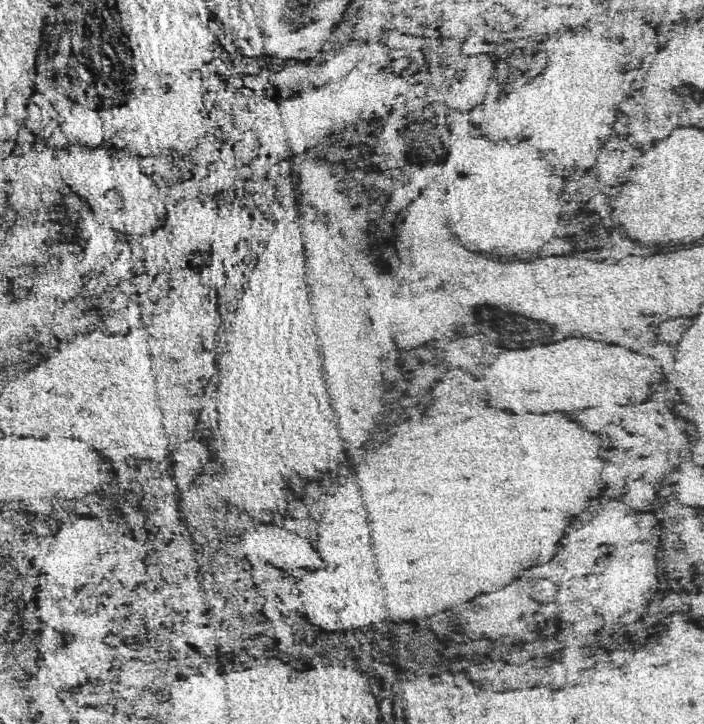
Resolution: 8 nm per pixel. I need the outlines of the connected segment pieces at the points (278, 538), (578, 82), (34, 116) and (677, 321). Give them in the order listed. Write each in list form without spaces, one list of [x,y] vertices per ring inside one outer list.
[[[254,526],[240,536],[240,544],[250,564],[260,562],[282,572],[318,566],[316,548],[282,526]]]
[[[586,28],[554,32],[546,38],[530,42],[528,52],[516,50],[496,64],[492,76],[486,82],[480,130],[486,138],[498,142],[532,138],[544,160],[558,176],[572,176],[590,170],[598,164],[600,150],[612,136],[612,128],[626,94],[624,74],[626,70],[622,68],[620,54],[614,50],[614,44],[608,38],[598,38]]]
[[[30,100],[28,106],[26,106],[26,110],[24,110],[24,126],[26,126],[30,132],[38,134],[38,130],[42,128],[42,120],[44,120],[42,110]]]
[[[674,318],[674,320],[668,320],[664,322],[660,328],[658,328],[658,334],[668,342],[668,344],[674,344],[678,340],[678,336],[682,334],[682,330],[688,326],[688,318]]]

